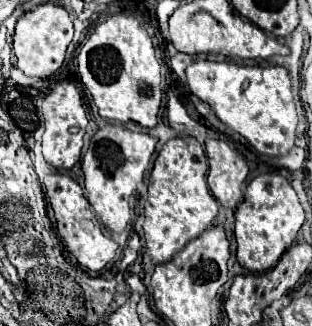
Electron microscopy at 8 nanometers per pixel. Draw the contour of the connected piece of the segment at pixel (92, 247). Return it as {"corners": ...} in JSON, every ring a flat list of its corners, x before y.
{"corners":[[55,173,55,175,45,177,43,191,45,191,45,195,47,195,47,199,53,207,53,213,55,213,57,235,67,243,67,249,77,259,79,267,83,271,89,271,89,273,101,271,113,259,113,255,117,251,117,243,103,233,101,223,95,217,89,201,85,199,85,193,83,193,81,185,67,175]]}

